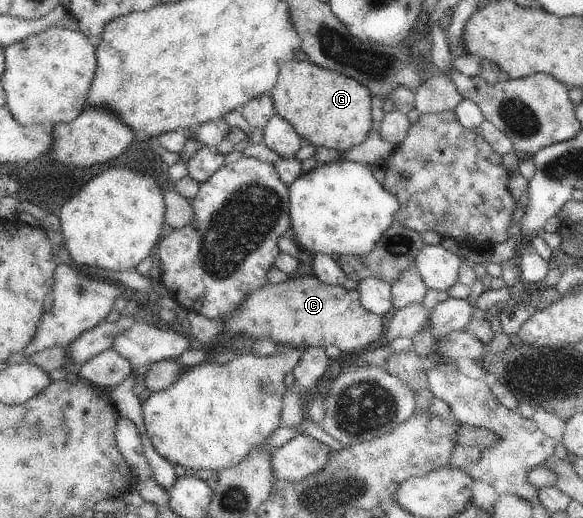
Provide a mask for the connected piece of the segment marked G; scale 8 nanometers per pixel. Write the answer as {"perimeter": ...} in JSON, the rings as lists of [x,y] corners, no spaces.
{"perimeter":[[[291,59],[281,64],[277,81],[269,95],[273,98],[277,115],[289,121],[303,141],[314,146],[324,145],[345,152],[364,141],[372,127],[370,89],[341,72],[319,67],[311,60]]]}

